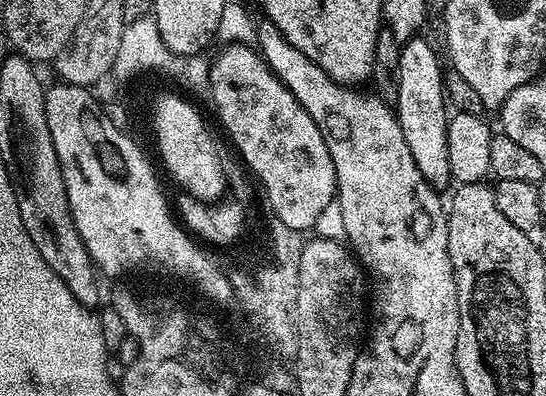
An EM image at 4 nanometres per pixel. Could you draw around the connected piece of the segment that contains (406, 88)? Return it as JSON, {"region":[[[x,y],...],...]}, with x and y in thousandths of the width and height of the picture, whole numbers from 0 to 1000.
{"region":[[[755,96],[734,119],[731,215],[720,270],[742,338],[749,389],[756,389],[756,409],[764,409],[764,429],[771,429],[788,465],[810,470],[826,455],[819,356],[822,253],[815,240],[815,172],[804,164],[804,141],[797,134],[795,116],[782,101],[767,98]]]}

